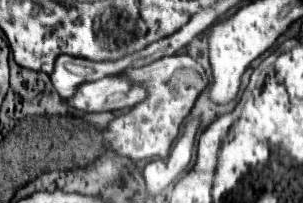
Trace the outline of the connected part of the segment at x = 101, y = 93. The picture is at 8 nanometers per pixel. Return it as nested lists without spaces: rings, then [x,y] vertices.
[[[104,77],[100,81],[82,83],[74,91],[66,105],[80,109],[82,113],[100,113],[100,111],[122,111],[138,101],[142,101],[146,91],[142,87],[130,85],[118,77]]]

